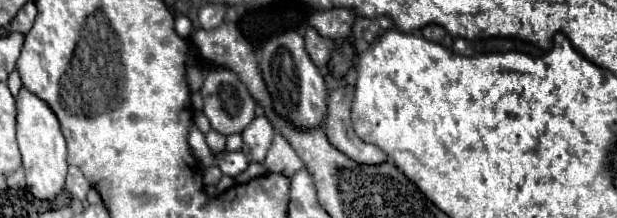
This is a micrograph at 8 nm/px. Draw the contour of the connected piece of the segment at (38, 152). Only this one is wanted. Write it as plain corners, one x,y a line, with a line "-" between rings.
24,87
16,99
16,105
18,105
18,129
16,129
18,133
16,135
18,135
18,145
22,153
24,171
26,171
26,185
36,199
42,199
42,201
54,199
56,195
64,191
64,179
68,171
66,141
60,131
58,119
42,99
32,95

